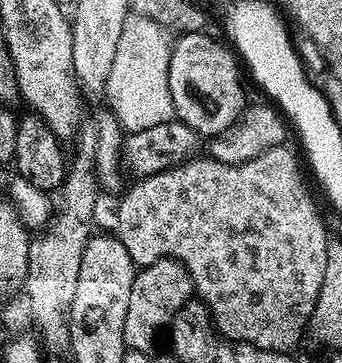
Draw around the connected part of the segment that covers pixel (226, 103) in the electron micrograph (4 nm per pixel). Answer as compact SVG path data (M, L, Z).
M209 32L182 33L174 41L169 61L169 91L175 118L189 125L197 135L204 136L206 139L214 138L217 134L222 134L224 130L234 126L247 105L245 86L241 83L243 66L238 55L220 37L212 38L210 34Z

